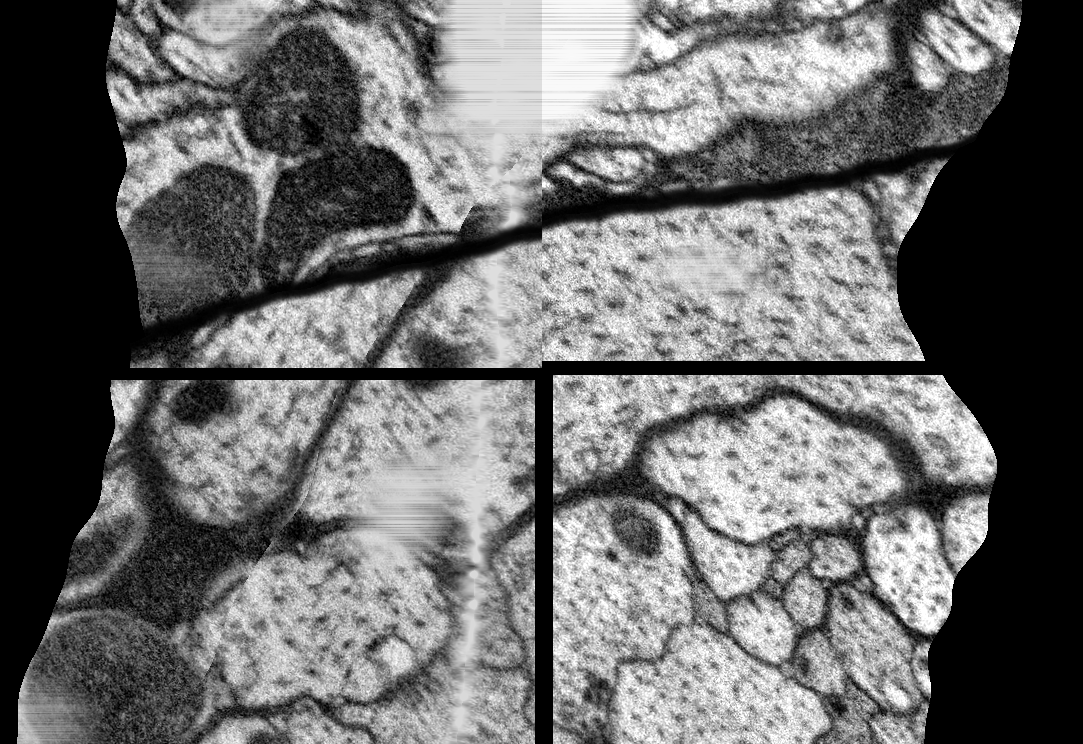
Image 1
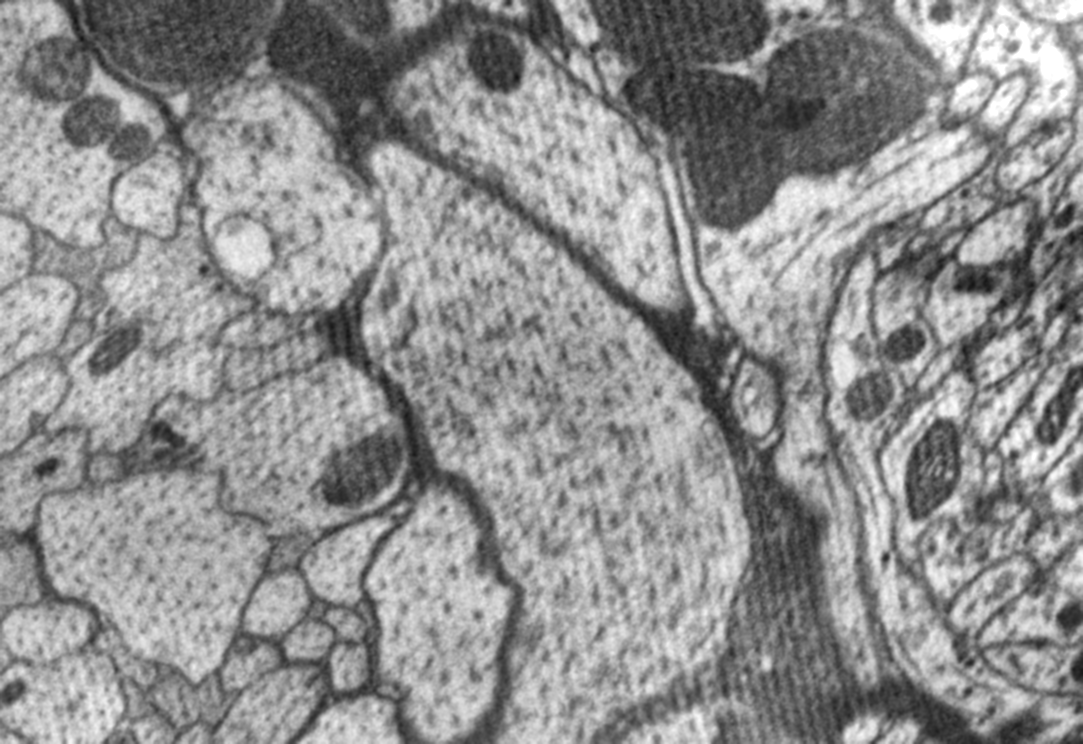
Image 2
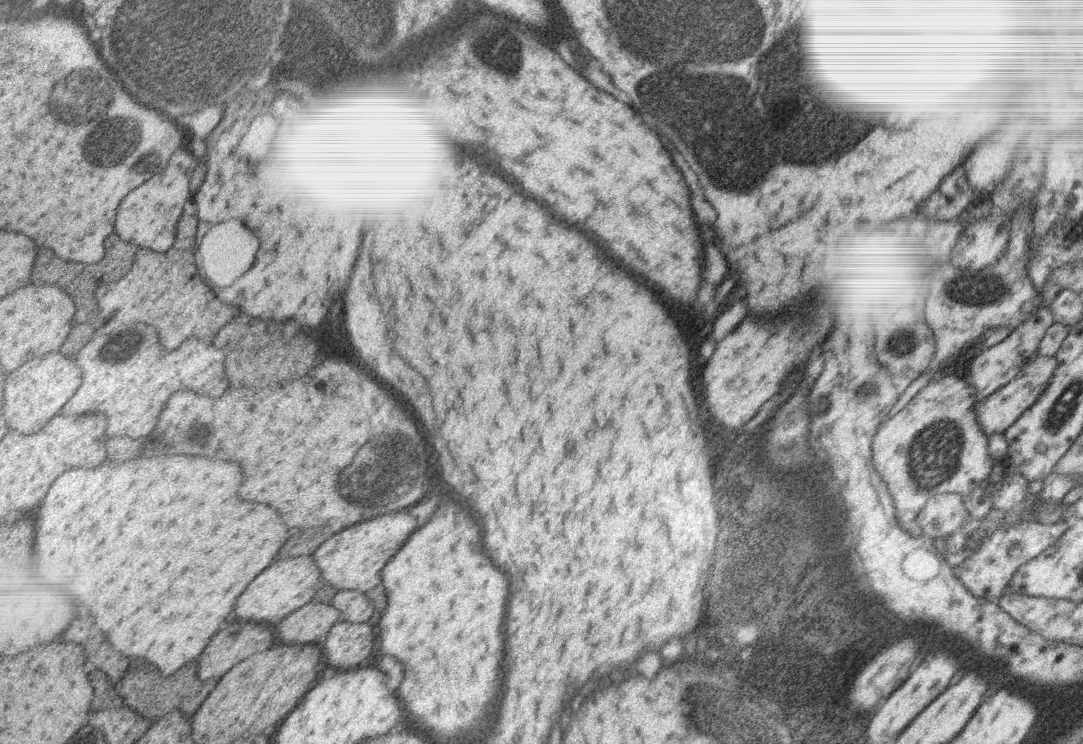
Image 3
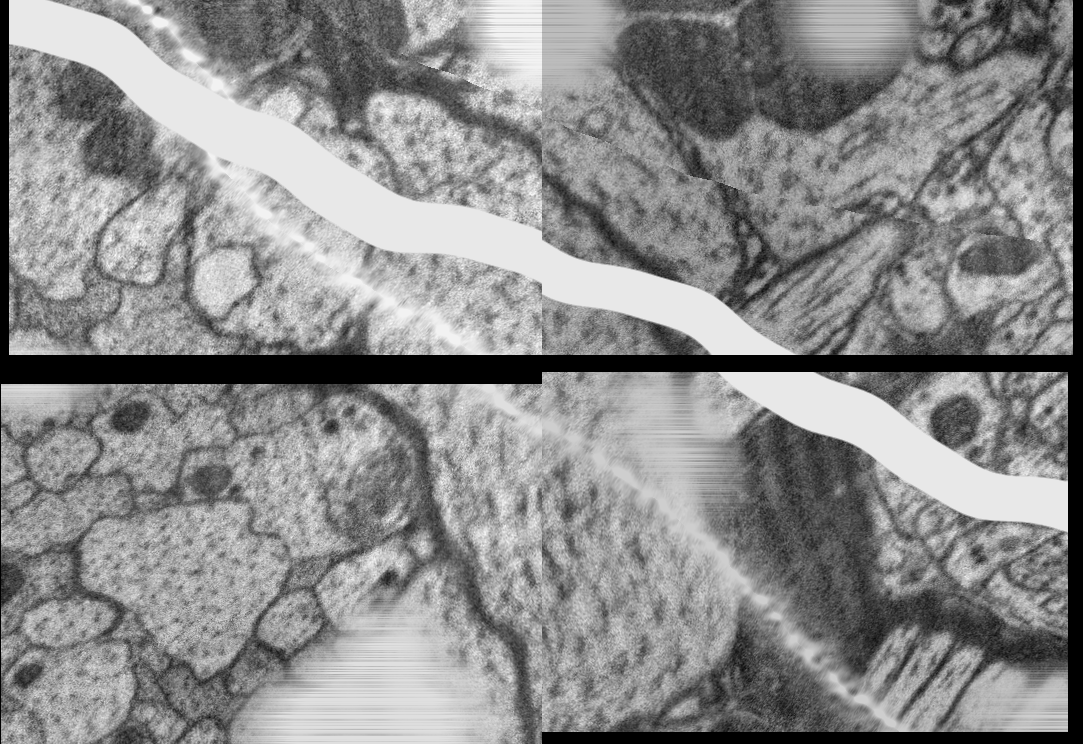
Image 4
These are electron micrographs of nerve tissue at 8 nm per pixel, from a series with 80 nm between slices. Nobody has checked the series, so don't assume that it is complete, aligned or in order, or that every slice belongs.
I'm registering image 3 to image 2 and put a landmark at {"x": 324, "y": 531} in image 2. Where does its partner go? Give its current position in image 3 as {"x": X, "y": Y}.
{"x": 347, "y": 525}

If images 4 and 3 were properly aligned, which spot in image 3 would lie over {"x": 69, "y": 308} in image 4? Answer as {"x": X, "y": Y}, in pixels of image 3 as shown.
{"x": 82, "y": 269}

